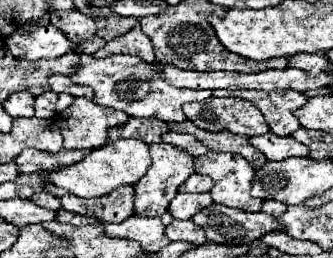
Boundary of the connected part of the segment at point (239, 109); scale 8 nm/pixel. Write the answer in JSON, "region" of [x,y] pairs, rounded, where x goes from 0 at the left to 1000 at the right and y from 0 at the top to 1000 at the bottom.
{"region":[[[622,380],[610,395],[556,403],[550,434],[586,488],[634,512],[688,504],[742,535],[808,512],[778,419],[724,380]]]}

